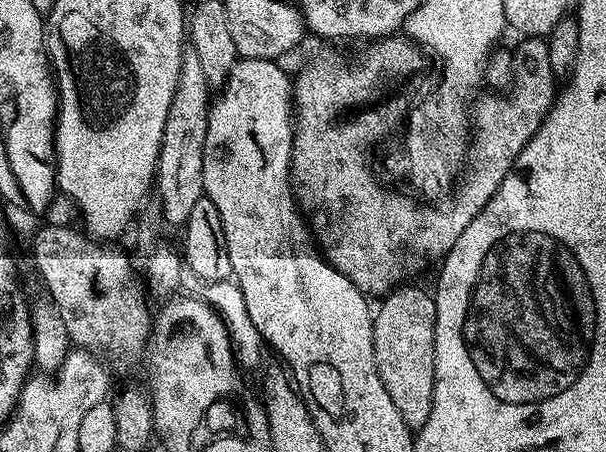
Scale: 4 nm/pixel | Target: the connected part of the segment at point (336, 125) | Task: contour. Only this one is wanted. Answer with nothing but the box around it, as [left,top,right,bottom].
[291,37,557,297]

